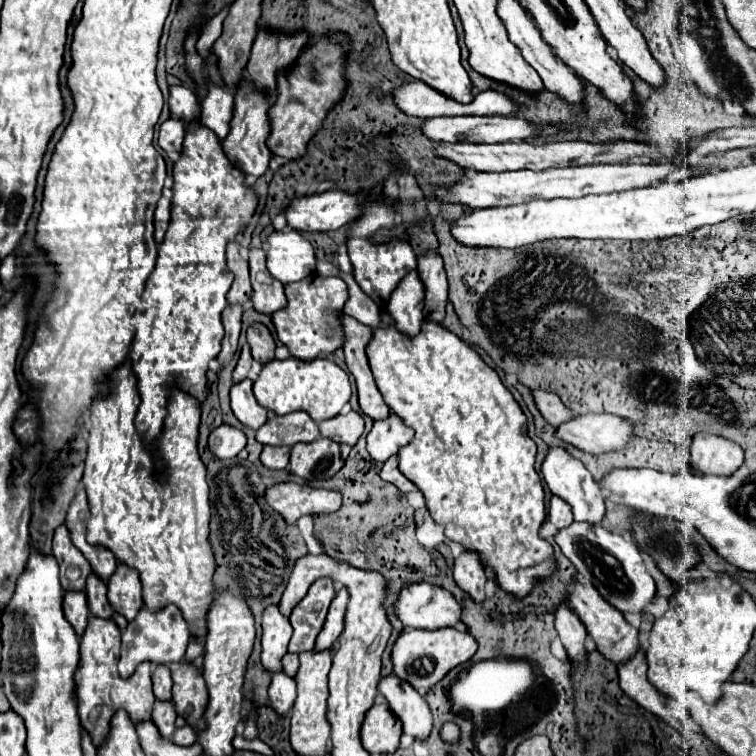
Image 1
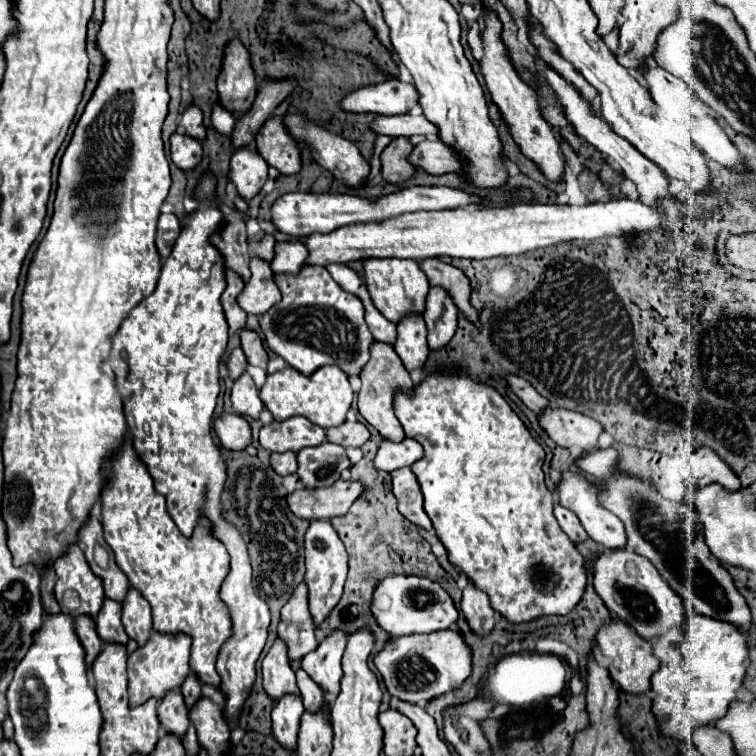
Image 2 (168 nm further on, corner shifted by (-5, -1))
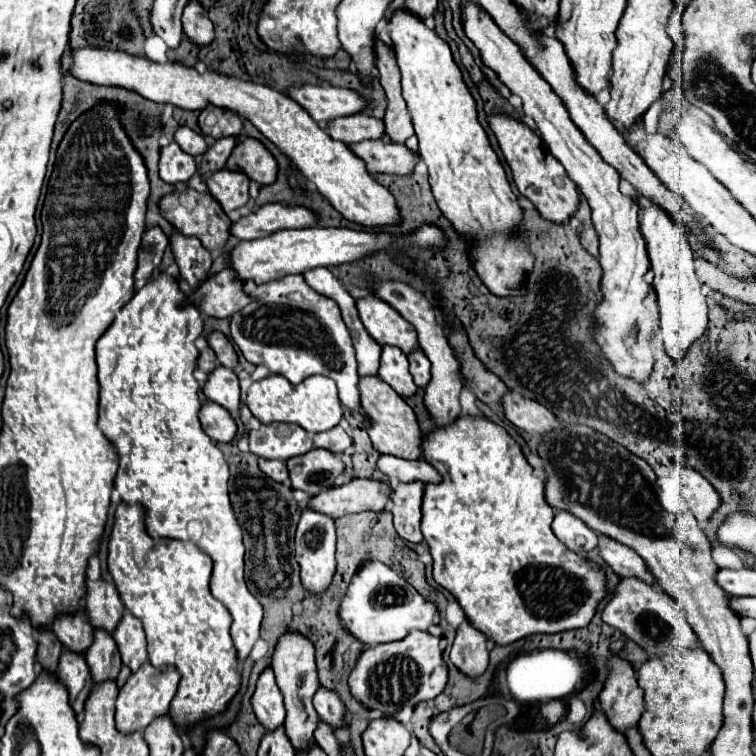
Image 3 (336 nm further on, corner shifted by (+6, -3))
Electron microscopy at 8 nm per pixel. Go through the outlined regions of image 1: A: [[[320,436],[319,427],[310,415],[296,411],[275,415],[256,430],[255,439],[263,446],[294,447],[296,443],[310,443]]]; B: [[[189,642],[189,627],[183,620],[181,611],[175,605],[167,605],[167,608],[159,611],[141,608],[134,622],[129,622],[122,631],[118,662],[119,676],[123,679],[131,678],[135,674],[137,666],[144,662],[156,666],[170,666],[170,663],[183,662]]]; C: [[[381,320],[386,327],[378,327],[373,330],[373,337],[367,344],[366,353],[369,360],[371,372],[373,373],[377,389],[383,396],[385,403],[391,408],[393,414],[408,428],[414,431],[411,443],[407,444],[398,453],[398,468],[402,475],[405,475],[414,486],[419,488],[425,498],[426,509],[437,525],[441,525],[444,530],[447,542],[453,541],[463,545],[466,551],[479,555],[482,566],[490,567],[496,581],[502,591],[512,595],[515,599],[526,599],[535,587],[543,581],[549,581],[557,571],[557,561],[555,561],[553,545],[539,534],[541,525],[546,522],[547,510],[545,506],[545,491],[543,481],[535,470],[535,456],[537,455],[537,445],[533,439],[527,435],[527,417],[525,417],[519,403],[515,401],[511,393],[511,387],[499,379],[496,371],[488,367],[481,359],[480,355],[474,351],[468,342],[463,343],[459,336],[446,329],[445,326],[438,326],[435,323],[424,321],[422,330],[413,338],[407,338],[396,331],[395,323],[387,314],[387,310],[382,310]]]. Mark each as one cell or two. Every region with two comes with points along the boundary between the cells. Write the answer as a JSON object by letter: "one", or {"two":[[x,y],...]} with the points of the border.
{"A":"one","B":"one","C":"one"}

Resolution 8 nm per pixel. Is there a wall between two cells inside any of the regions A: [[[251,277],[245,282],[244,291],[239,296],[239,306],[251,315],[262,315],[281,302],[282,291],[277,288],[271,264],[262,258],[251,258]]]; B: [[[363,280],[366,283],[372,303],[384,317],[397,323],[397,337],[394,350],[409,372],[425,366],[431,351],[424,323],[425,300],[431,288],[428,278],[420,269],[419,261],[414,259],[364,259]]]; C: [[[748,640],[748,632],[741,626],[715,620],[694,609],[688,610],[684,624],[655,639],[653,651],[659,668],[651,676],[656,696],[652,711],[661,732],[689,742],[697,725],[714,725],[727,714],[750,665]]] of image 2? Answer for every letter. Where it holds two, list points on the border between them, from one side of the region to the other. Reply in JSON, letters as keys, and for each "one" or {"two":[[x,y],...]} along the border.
{"A":"one","B":{"two":[[422,313],[420,311],[410,311],[396,322]]},"C":"one"}

